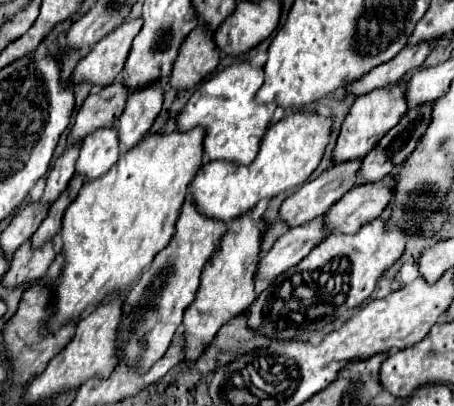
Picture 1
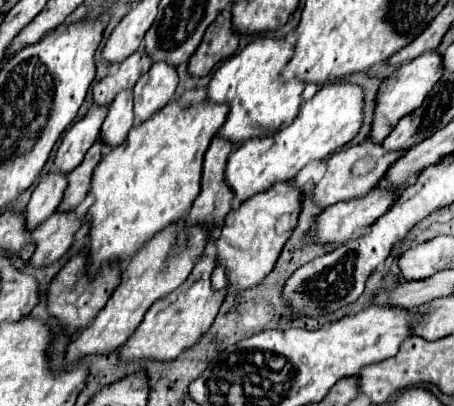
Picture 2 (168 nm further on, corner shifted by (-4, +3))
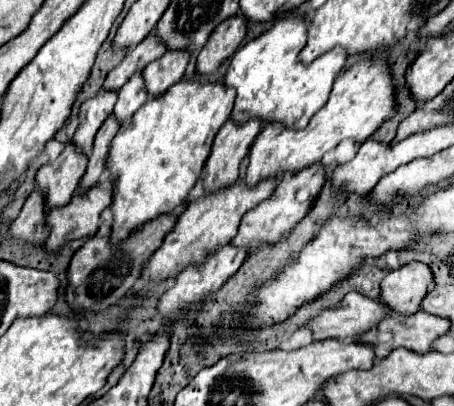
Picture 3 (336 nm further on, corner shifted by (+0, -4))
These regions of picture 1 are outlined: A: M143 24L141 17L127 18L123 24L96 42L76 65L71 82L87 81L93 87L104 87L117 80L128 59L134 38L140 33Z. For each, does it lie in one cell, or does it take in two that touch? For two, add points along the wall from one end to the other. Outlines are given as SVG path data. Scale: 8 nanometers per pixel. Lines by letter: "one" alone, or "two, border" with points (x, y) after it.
A: one

